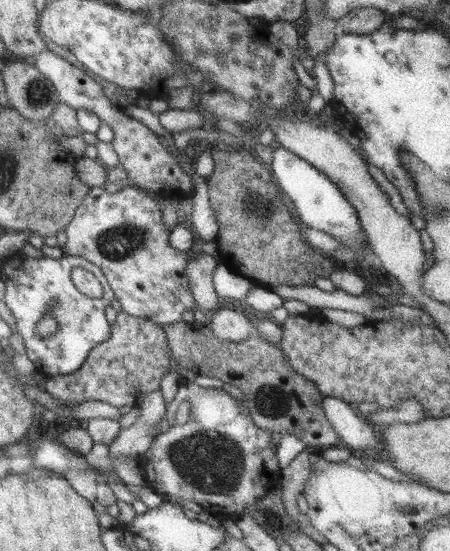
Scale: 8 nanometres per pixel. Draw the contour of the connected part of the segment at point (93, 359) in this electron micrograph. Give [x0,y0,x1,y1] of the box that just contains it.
[42,309,175,408]

